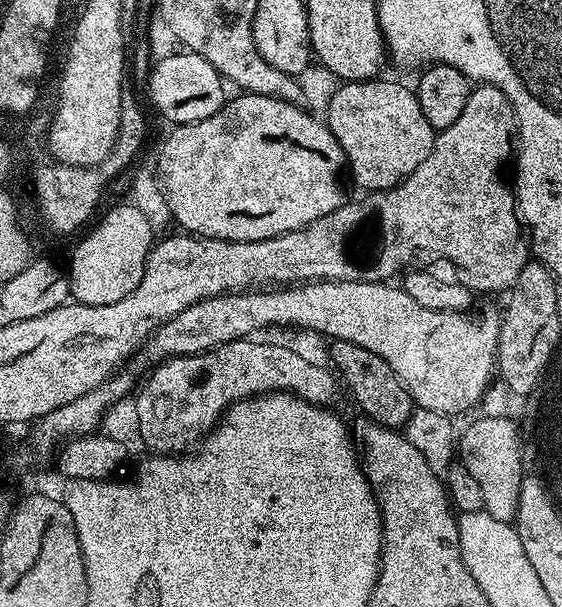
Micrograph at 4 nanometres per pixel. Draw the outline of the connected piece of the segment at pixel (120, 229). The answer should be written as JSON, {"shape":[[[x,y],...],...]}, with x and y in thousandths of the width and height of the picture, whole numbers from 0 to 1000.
{"shape":[[[208,338],[187,351],[187,359],[139,400],[130,410],[130,425],[119,437],[123,460],[123,479],[128,494],[141,502],[189,502],[190,499],[212,499],[247,466],[258,451],[258,437],[265,432],[265,414],[276,402],[272,390],[272,371],[265,357],[244,338]]]}

